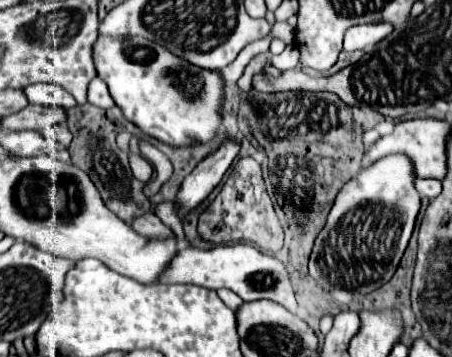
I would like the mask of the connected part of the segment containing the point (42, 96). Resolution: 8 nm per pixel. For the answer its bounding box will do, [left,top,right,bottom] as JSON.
[23,83,77,109]

